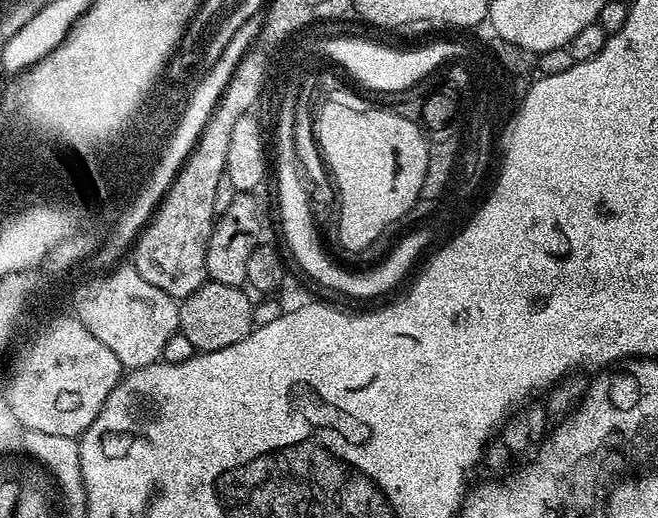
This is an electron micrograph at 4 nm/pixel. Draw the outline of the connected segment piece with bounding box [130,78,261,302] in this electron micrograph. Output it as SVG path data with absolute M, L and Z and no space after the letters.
M256 78L247 82L249 84L240 89L236 86L228 88L130 252L130 264L138 274L177 302L197 292L208 280L206 250L218 216L214 212L217 181L226 171L226 154L230 154L230 134L234 131L234 124L251 109L248 107L252 104L252 92L258 91L261 83Z

